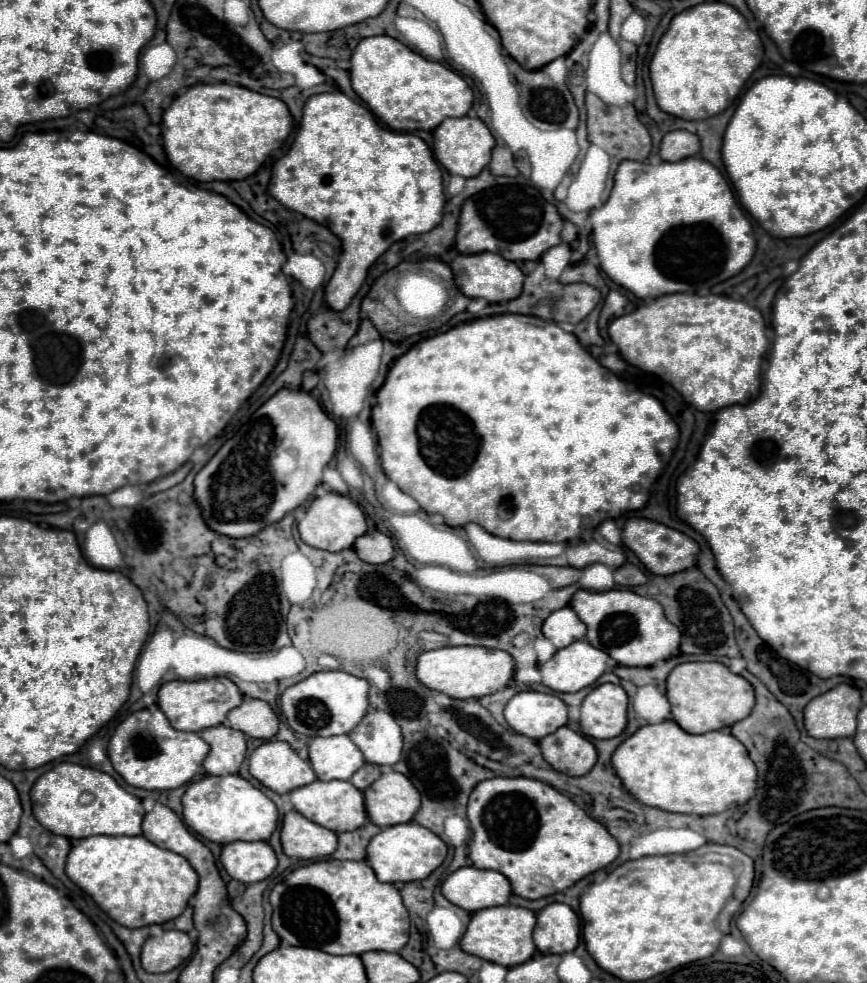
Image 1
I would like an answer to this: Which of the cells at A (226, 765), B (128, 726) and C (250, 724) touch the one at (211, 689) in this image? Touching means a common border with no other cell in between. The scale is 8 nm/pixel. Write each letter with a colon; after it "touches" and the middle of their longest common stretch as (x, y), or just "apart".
A: touches (211, 726)
B: touches (171, 723)
C: touches (233, 708)

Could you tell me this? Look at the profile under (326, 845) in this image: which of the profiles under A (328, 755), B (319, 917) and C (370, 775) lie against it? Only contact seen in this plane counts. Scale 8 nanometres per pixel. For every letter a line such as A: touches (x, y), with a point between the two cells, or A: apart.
A: apart
B: touches (322, 858)
C: apart

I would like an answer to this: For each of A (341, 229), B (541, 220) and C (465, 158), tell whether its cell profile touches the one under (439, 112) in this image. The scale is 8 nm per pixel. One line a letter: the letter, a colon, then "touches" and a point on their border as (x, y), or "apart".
A: touches (381, 121)
B: apart
C: touches (449, 117)

